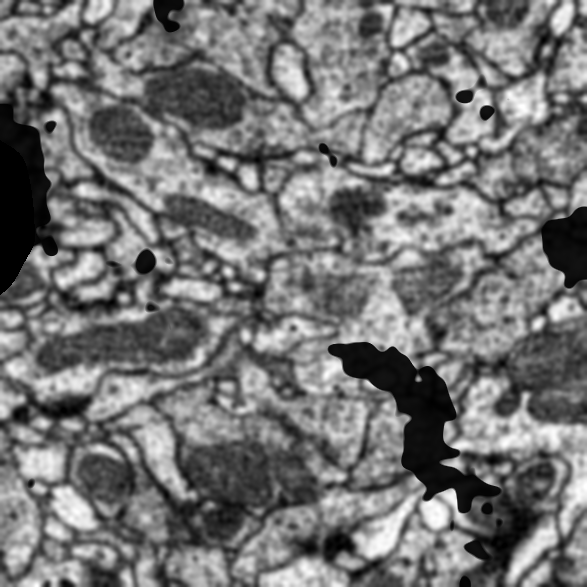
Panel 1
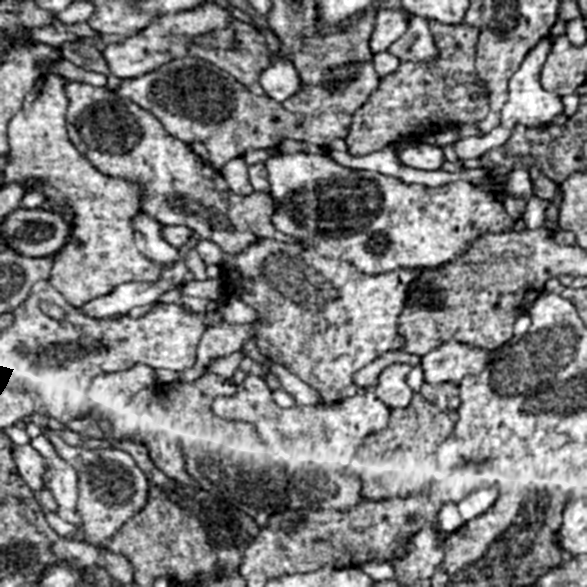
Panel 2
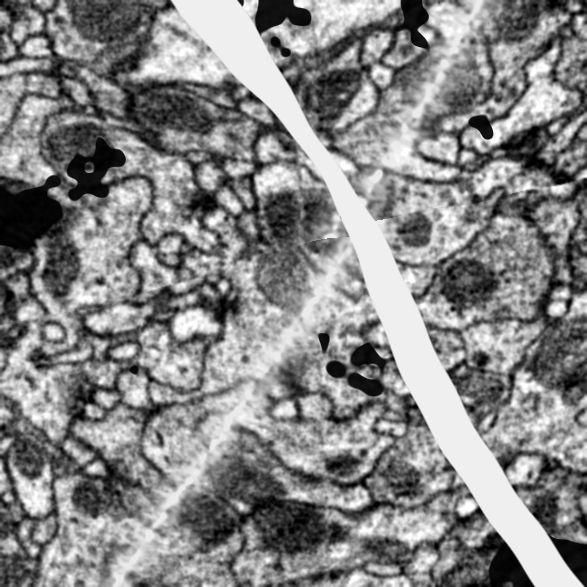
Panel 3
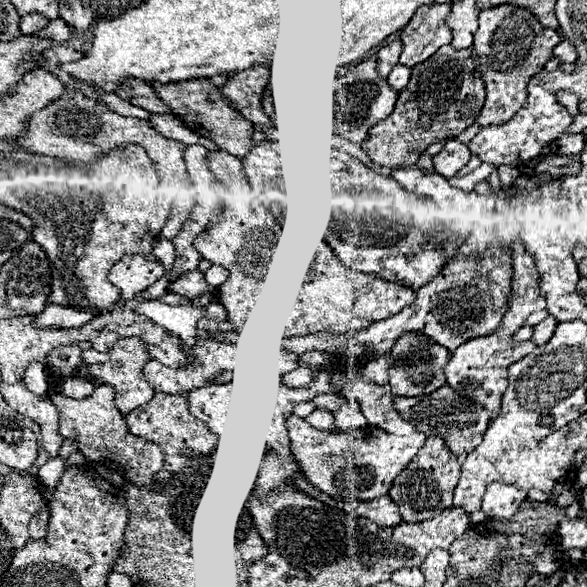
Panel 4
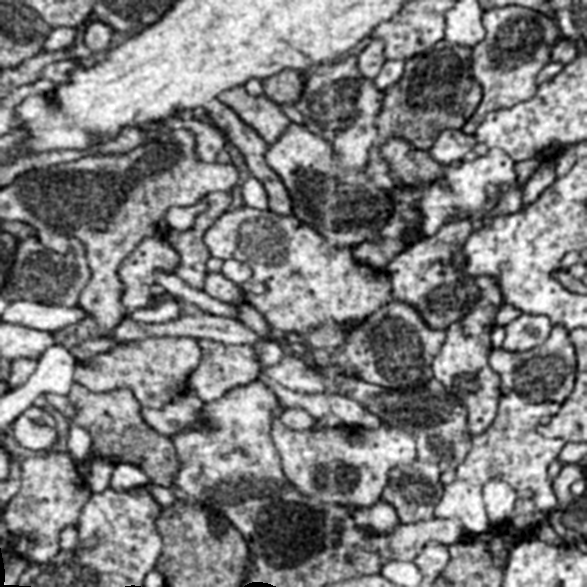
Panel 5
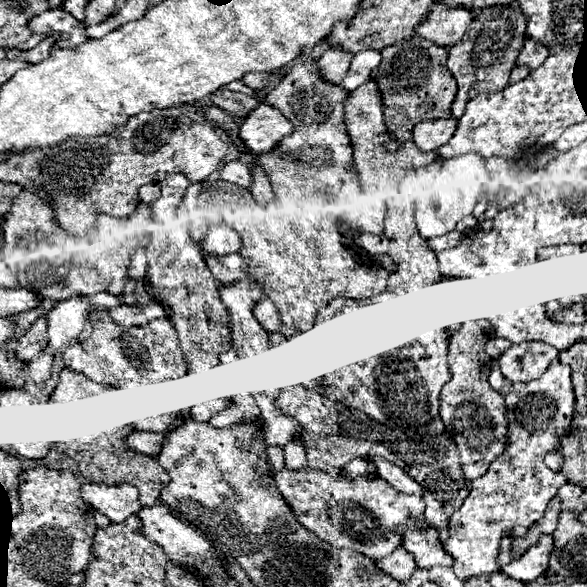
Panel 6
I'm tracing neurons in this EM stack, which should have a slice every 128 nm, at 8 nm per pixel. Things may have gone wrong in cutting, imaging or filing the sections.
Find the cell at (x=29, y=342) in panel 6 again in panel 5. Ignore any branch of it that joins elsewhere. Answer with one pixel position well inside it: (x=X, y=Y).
(x=22, y=369)

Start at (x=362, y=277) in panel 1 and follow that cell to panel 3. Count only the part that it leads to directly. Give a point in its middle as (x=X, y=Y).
(x=276, y=312)

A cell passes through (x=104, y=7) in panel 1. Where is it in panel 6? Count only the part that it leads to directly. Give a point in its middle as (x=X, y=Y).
(x=56, y=21)

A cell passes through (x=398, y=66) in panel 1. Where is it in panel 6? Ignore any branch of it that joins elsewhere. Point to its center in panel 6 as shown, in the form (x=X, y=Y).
(x=365, y=64)

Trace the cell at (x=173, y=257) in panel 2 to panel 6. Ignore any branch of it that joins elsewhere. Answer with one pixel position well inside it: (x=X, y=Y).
(x=224, y=270)

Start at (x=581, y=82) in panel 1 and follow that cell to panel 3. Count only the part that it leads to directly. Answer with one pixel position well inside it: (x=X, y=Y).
(x=577, y=53)

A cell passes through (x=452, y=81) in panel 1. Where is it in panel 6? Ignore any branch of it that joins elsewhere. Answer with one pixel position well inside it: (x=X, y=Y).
(x=389, y=15)

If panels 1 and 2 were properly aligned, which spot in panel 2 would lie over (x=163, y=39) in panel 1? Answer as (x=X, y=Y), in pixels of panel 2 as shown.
(x=153, y=37)

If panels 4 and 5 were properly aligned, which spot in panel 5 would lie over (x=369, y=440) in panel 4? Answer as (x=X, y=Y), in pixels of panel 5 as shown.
(x=350, y=430)

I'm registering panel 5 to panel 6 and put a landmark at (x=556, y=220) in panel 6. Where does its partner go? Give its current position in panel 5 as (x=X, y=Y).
(x=563, y=233)

